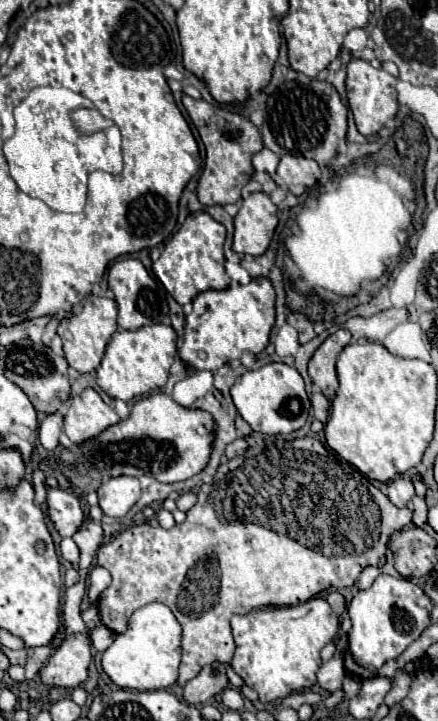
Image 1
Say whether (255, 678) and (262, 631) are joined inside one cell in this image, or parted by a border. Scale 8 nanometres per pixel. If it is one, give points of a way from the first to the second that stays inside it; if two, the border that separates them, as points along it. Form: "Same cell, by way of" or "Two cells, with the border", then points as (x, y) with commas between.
Same cell, by way of (258, 676)

